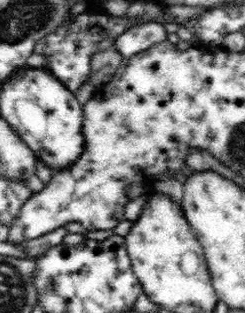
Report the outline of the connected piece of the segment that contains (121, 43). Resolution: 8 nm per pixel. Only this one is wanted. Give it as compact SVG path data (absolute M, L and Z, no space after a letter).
M148 21L147 23L126 29L115 38L115 50L128 60L134 55L145 51L154 43L163 41L170 28L162 23Z

